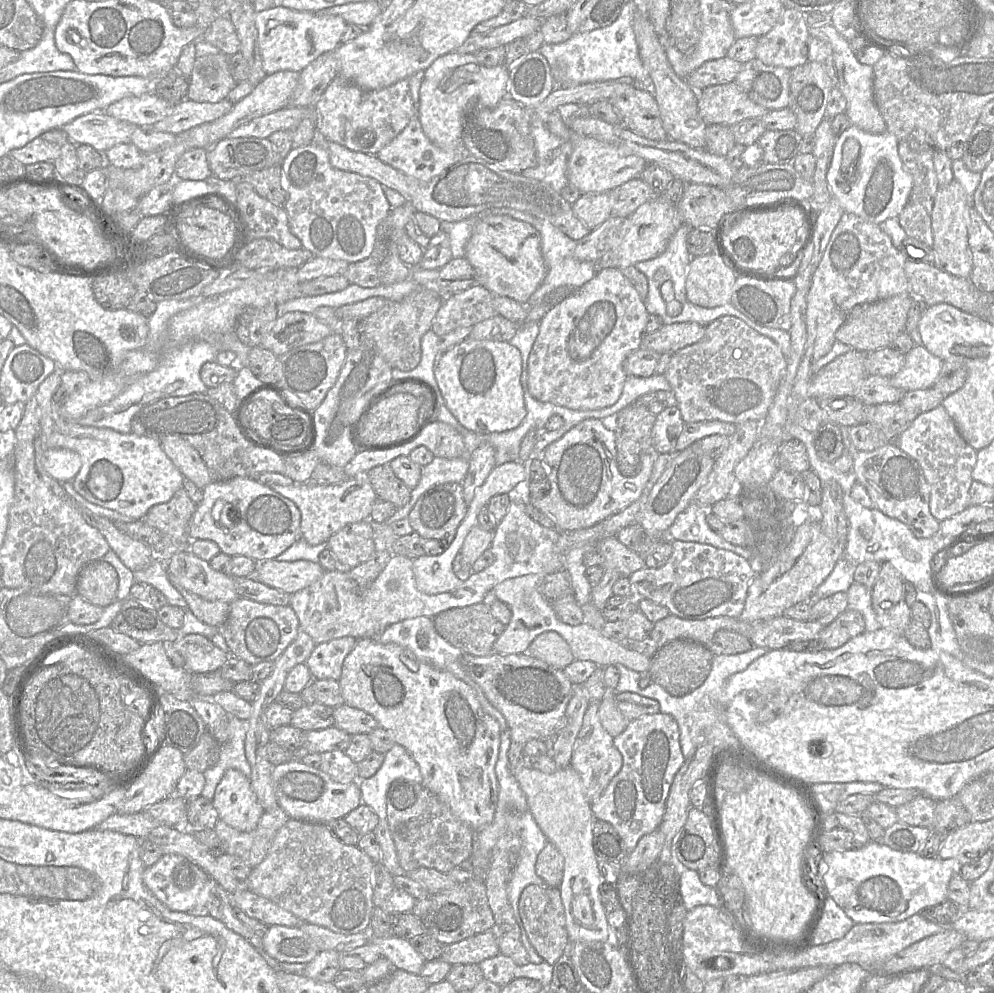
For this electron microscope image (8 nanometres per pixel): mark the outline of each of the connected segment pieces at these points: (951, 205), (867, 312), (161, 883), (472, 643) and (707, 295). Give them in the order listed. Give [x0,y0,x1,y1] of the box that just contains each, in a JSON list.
[[931,179,972,279],[835,292,913,352],[143,854,210,915],[432,602,505,657],[686,252,737,308]]

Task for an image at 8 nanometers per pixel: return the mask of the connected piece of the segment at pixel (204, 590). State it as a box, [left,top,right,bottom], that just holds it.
[168,550,239,603]

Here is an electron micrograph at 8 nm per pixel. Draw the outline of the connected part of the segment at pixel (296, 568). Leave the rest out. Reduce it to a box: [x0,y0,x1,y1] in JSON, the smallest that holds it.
[257,559,324,594]

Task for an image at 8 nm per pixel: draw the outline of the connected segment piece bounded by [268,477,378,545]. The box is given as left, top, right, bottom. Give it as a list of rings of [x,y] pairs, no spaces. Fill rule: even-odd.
[[[366,477],[347,478],[340,483],[321,486],[312,483],[283,486],[268,486],[280,495],[295,503],[301,512],[301,538],[310,545],[317,545],[327,540],[346,525],[367,521],[372,507],[378,498]]]

